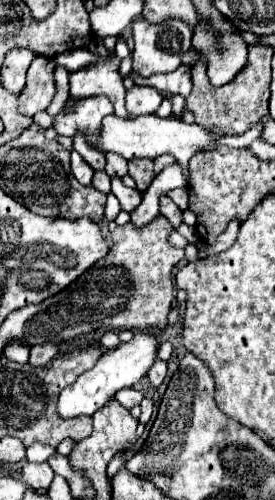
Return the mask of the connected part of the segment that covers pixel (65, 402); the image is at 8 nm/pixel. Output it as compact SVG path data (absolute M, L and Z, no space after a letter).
M136 332L130 342L122 342L118 348L112 348L102 354L94 370L84 372L78 376L74 384L64 388L58 398L58 412L62 418L76 418L76 416L92 416L96 410L100 410L118 390L132 388L136 382L140 382L150 366L156 360L158 352L158 336L152 332Z

